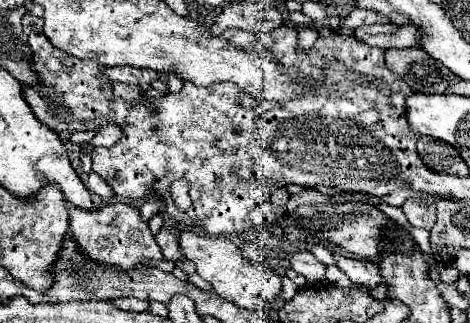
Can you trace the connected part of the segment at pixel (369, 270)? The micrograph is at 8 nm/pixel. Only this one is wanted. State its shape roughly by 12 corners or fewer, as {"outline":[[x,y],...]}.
{"outline":[[333,254],[337,266],[357,286],[387,284],[371,260]]}

